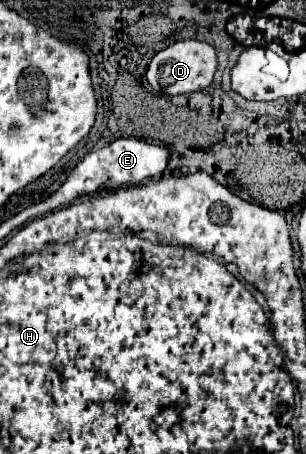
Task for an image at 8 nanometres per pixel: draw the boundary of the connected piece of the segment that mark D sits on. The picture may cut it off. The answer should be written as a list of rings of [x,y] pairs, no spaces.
[[[179,40],[163,50],[159,50],[149,66],[147,66],[147,80],[153,86],[155,92],[161,94],[189,94],[189,92],[199,92],[203,88],[207,88],[213,80],[217,68],[217,56],[215,56],[215,48],[207,42],[201,40]]]

